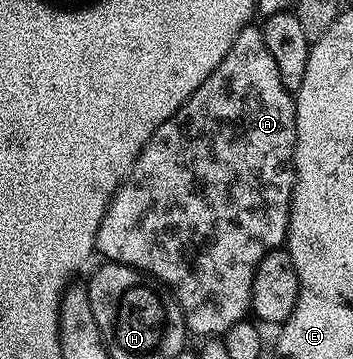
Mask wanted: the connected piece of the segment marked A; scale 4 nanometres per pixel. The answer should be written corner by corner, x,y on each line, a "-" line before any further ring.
258,24
247,25
233,39
233,47
229,47
229,55
217,63
213,75
189,95
181,108
145,143
141,155
133,163
126,180
123,181
115,197
111,200
111,205
103,215
103,222
97,231
95,248
98,256
107,261
115,261
119,265
128,265
155,278
156,281
163,282
166,288
175,294
179,300
180,307
183,308
183,318
187,324
188,334
199,336
199,339
218,338
225,334
238,321
244,320
251,313
251,296
253,295
253,281
257,267
267,253
272,253
286,242
287,228
291,218
291,196
295,190
295,136
297,127
295,126
295,99
294,96
281,83
281,74
277,72
277,63
273,63
273,55
269,55
269,47
265,47
265,35

